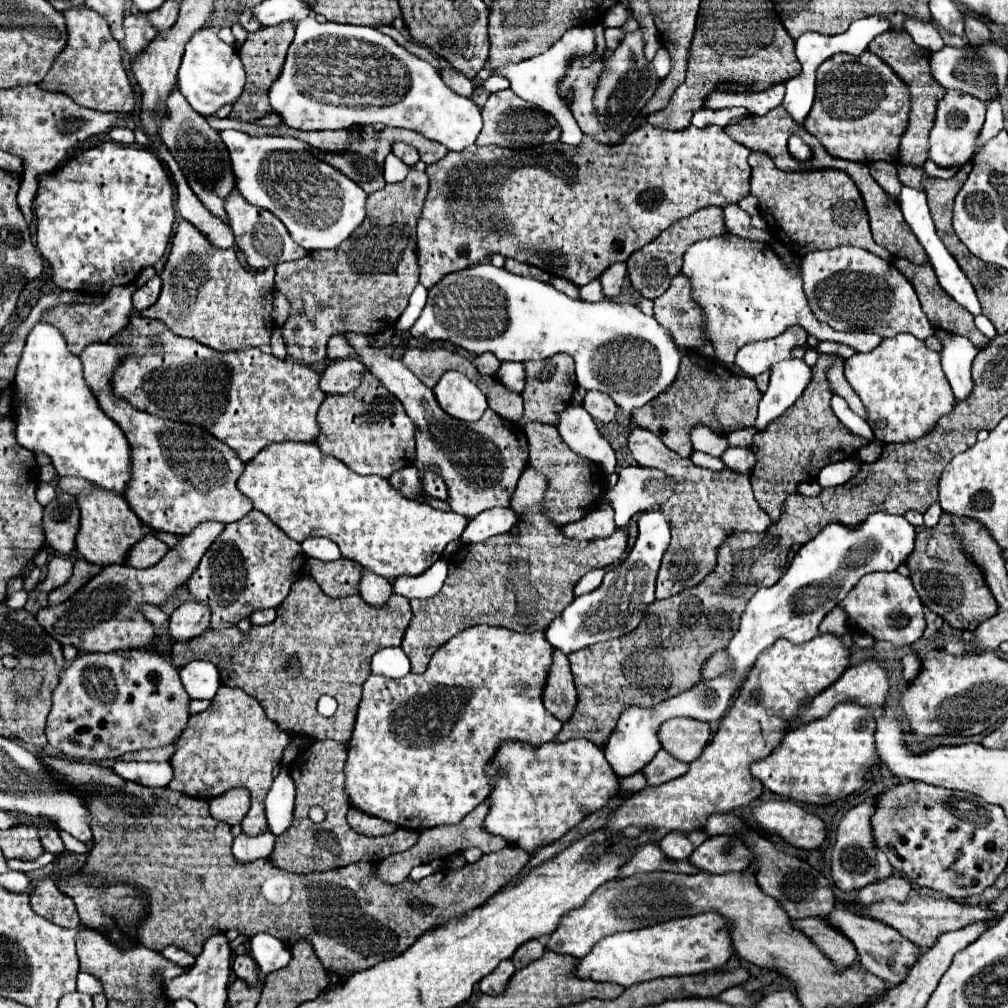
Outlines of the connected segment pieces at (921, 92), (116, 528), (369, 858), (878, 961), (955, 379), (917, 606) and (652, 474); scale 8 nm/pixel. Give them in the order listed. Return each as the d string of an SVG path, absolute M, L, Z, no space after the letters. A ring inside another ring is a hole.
M888 30L880 36L876 36L870 46L870 52L878 54L880 58L884 58L884 62L896 70L896 74L908 84L910 94L912 94L912 112L910 112L910 124L902 136L902 144L900 144L900 160L904 164L924 164L928 158L928 134L934 126L934 118L936 118L936 106L940 102L940 98L946 94L946 88L942 88L934 76L930 74L930 52L916 46L912 36L904 30Z
M94 486L94 490L88 496L78 496L80 504L80 532L76 536L76 552L98 566L110 566L110 564L126 564L124 558L128 558L130 548L144 538L144 524L142 520L130 510L128 502L122 496L116 496L114 492L108 492L104 488Z
M318 740L308 748L300 750L296 760L296 770L292 770L292 778L296 782L296 810L294 810L294 824L284 836L276 838L276 848L270 856L272 864L282 870L294 874L308 874L308 872L326 872L332 868L342 868L354 862L372 862L384 860L394 852L404 852L412 848L418 840L418 832L398 828L396 832L380 838L368 838L354 832L346 822L348 812L348 794L344 790L344 762L348 756L348 748L336 740ZM312 806L322 806L326 810L326 820L320 824L310 822L308 810Z
M834 908L832 914L828 916L828 920L830 920L830 924L834 924L834 928L838 928L844 936L848 936L852 940L852 944L856 946L856 950L860 954L860 964L864 968L868 968L868 972L886 980L890 986L900 984L908 976L908 972L916 964L916 960L922 956L922 950L916 944L912 944L910 940L906 940L892 926L886 926L884 922L878 922L872 918L864 918L848 908Z
M936 330L936 336L942 340L942 368L944 374L954 390L956 400L966 400L972 394L974 382L970 376L970 366L974 356L978 354L978 348L964 336L956 334L944 334Z
M874 572L860 580L860 584L838 604L846 614L854 632L872 634L876 640L892 642L894 646L914 644L926 628L922 602L910 578L898 572Z
M626 466L620 470L616 486L608 492L608 502L614 508L616 526L628 522L634 514L660 506L672 496L676 484L660 470Z

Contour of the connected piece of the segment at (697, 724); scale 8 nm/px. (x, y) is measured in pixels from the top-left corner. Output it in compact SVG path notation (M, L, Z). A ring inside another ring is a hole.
M672 718L660 726L660 744L682 762L694 762L710 742L710 724L694 718Z

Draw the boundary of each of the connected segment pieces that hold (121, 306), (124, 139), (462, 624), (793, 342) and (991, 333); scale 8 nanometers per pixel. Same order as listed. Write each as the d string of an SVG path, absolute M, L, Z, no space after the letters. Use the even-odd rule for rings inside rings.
M132 284L112 288L102 304L58 304L58 306L48 308L40 320L56 326L62 332L62 336L66 338L70 352L78 356L88 344L108 342L112 336L116 336L120 330L124 330L128 326L128 320L130 320L130 314L132 314L132 294L134 294L134 290L136 288Z
M112 128L110 138L114 142L120 142L120 144L132 144L134 142L134 132L132 132L132 128Z
M526 468L518 480L518 488L512 498L512 510L516 510L516 514L520 516L518 532L492 536L478 544L462 544L458 552L448 558L448 578L442 590L436 596L426 598L426 600L410 600L412 620L410 620L410 626L404 634L400 648L410 658L414 674L424 674L432 654L442 644L446 644L452 636L478 624L500 626L500 628L508 628L512 632L522 632L522 634L546 630L548 624L556 616L560 616L560 612L572 602L572 590L576 582L588 570L610 566L622 558L622 554L626 552L626 532L620 528L606 540L578 542L578 540L566 538L562 530L554 526L540 508L544 500L544 488L546 488L546 480L540 476L540 472L534 472L534 468Z
M790 326L786 328L780 336L772 340L762 340L762 342L752 342L740 348L736 354L736 366L740 366L748 376L758 376L766 372L772 364L790 360L792 350L806 344L808 333L800 326Z
M980 314L980 316L976 316L976 320L974 320L974 322L976 322L976 328L978 328L984 336L988 336L990 340L998 334L998 332L996 332L996 328L994 328L994 324L992 324L986 316L982 316L982 314Z

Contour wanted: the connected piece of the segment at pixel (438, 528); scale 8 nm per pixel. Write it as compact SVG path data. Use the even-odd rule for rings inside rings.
M278 442L260 450L246 464L244 474L238 480L238 488L254 502L256 510L264 512L292 540L302 542L310 536L330 538L338 544L344 558L354 560L362 568L384 578L422 574L436 560L440 560L448 542L458 540L468 526L468 518L456 512L440 512L424 502L410 500L404 494L400 496L400 492L382 476L362 476L352 472L334 456L322 454L314 442Z

